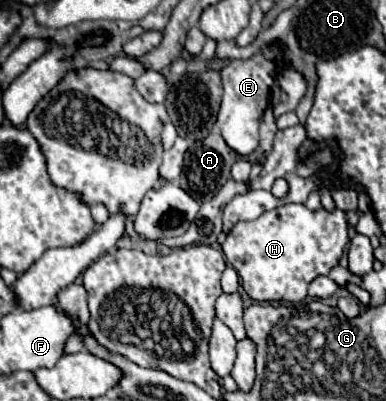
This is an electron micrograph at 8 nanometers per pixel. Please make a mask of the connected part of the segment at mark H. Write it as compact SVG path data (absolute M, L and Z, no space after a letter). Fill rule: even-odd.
M286 204L264 212L250 222L238 222L222 244L228 262L242 280L252 300L284 300L298 304L306 298L308 284L334 268L348 244L346 214L342 210L310 212L304 204Z

